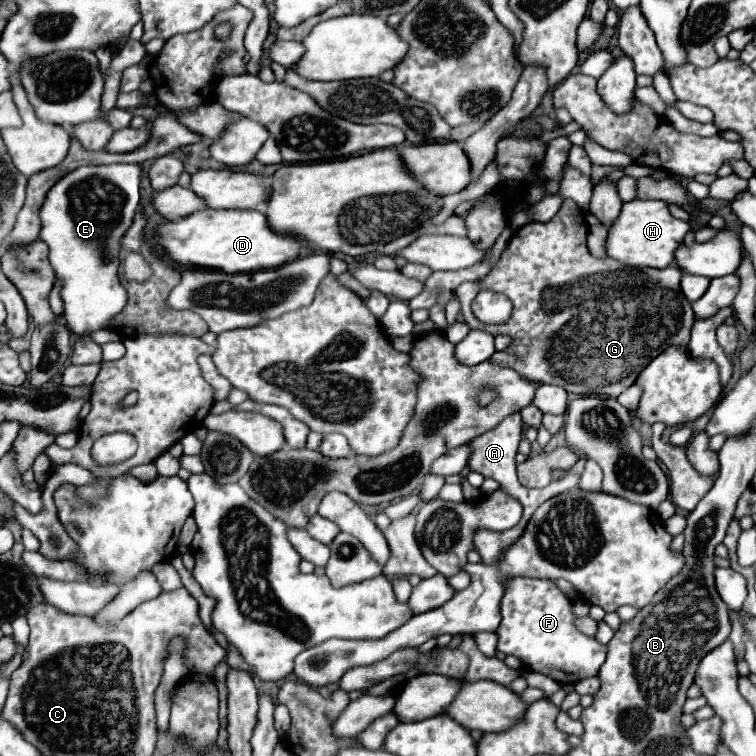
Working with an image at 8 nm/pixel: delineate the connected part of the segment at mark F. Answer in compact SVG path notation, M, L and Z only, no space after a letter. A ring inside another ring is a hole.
M513 579L501 601L501 617L497 649L519 657L531 671L553 677L559 683L573 683L595 677L605 663L607 647L575 627L577 617L573 615L573 603L551 579Z

